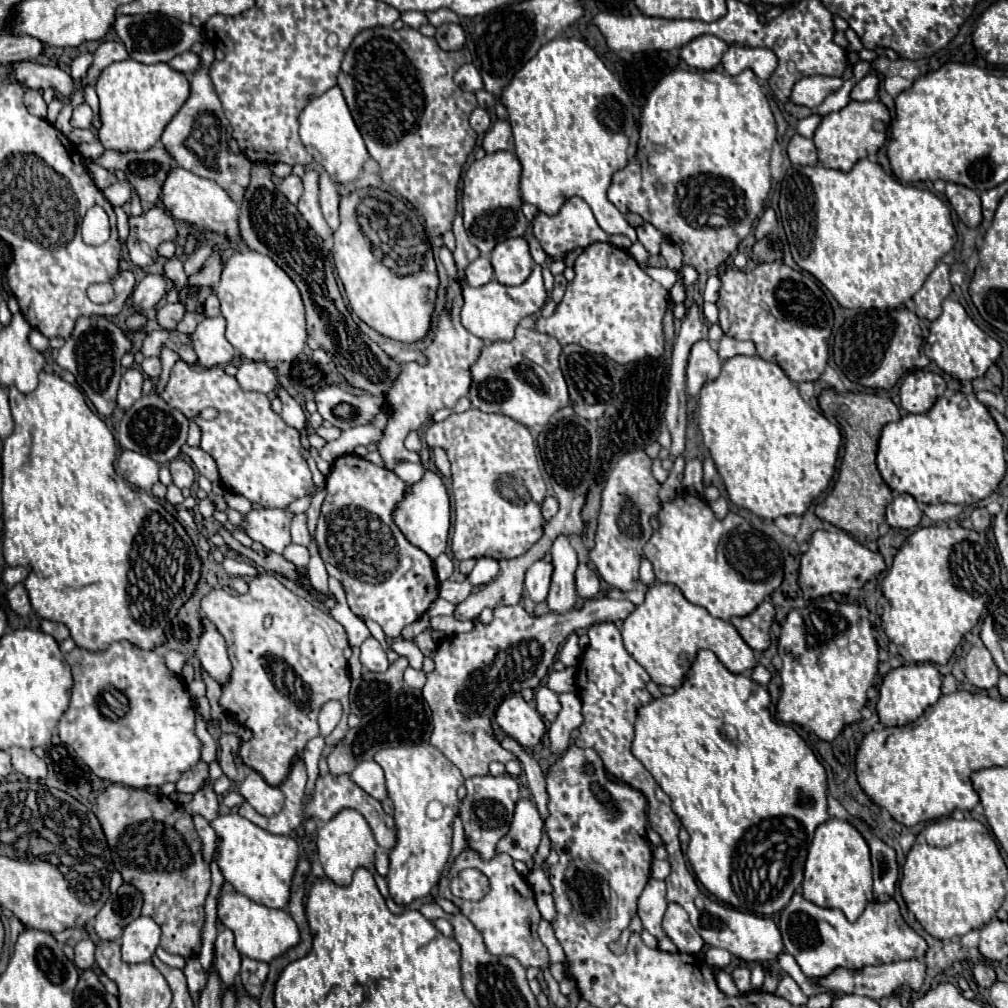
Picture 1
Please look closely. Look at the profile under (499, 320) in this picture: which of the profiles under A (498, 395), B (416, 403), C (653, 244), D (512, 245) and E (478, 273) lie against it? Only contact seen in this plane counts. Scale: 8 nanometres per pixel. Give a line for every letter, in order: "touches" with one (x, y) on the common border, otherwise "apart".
A: touches (505, 340)
B: touches (461, 321)
C: apart
D: touches (514, 285)
E: touches (478, 286)

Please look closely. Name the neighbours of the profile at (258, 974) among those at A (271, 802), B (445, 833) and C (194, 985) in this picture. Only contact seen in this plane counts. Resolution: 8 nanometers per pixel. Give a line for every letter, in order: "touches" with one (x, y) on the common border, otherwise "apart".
A: apart
B: apart
C: apart

